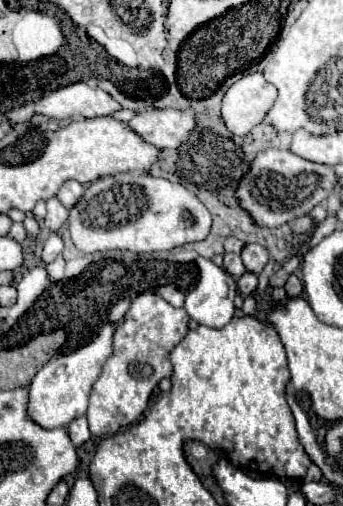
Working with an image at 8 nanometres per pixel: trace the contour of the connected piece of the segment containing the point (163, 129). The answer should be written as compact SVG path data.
M156 110L156 112L138 112L130 122L132 128L144 142L160 148L172 150L188 140L190 132L196 126L192 110Z

